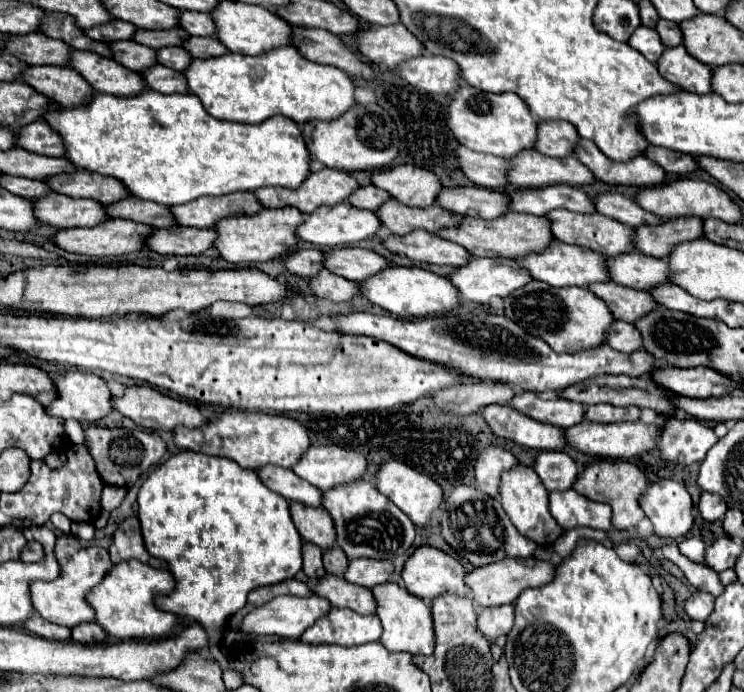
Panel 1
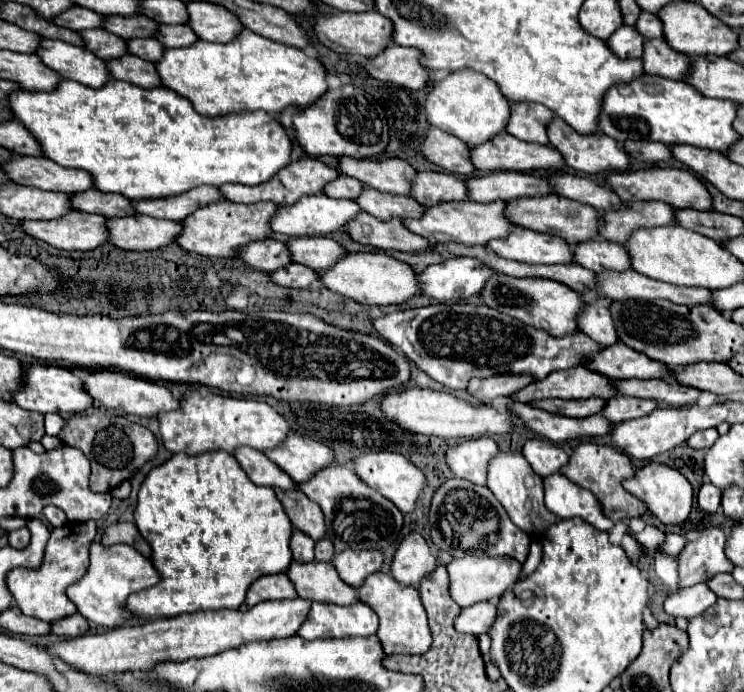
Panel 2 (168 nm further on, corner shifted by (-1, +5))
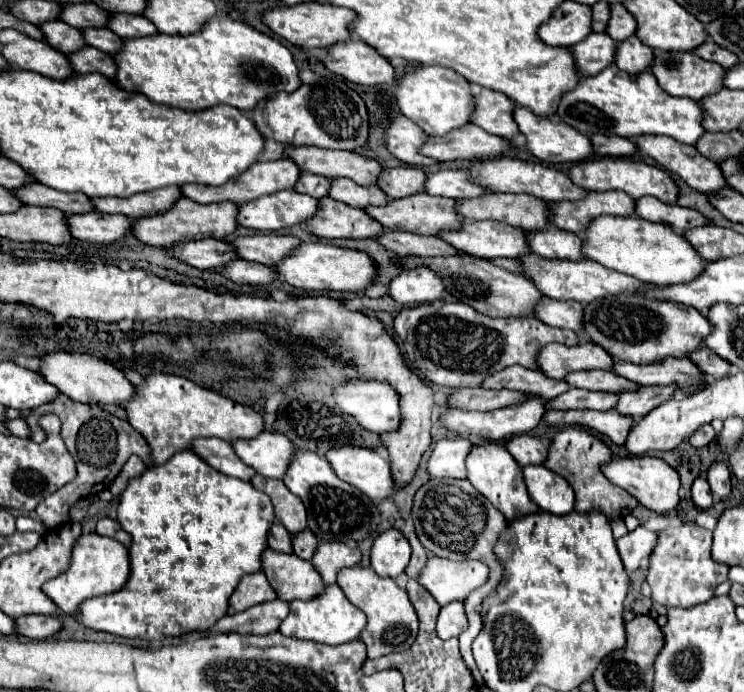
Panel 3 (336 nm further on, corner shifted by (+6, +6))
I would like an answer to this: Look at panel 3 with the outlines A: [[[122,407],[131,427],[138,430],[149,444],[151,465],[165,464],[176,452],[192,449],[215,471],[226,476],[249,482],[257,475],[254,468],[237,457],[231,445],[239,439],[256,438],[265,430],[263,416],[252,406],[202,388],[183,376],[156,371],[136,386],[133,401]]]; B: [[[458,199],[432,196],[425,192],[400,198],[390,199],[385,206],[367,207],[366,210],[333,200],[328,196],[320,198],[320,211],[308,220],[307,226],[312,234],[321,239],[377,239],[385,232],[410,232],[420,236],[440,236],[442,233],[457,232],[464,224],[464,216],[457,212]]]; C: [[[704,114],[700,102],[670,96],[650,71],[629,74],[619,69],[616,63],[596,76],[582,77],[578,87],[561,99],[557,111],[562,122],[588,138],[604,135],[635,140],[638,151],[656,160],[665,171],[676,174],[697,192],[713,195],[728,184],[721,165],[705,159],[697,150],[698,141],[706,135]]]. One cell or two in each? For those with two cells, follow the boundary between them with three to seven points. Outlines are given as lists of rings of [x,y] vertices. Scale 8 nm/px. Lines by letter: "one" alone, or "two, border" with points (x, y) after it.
A: two, border (230, 442), (215, 436), (209, 436), (195, 439), (191, 443), (192, 448)
B: two, border (365, 211), (377, 219), (388, 230)
C: two, border (635, 140), (643, 134), (662, 134), (668, 135), (682, 143), (695, 146)

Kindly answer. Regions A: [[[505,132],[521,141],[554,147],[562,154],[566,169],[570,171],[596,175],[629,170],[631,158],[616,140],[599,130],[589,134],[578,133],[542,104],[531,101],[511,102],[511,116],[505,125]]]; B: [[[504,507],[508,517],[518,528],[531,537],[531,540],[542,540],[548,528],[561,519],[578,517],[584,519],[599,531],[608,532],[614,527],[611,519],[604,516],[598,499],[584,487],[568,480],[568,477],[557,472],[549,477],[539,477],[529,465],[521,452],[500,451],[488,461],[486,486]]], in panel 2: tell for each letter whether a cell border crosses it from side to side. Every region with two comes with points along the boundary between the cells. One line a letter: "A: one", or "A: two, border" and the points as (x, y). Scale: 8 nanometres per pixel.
A: two, border (555, 116), (552, 116), (545, 125), (549, 145)
B: two, border (543, 478), (544, 504), (559, 519)

